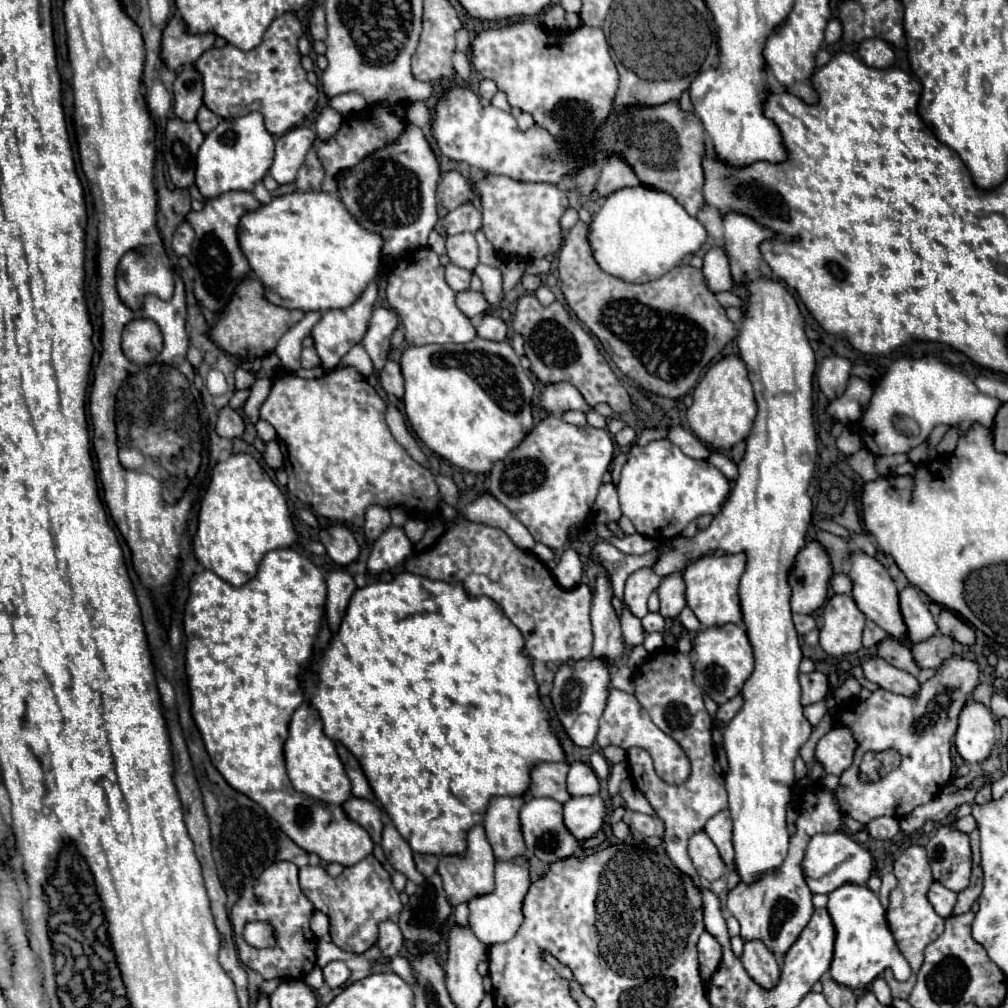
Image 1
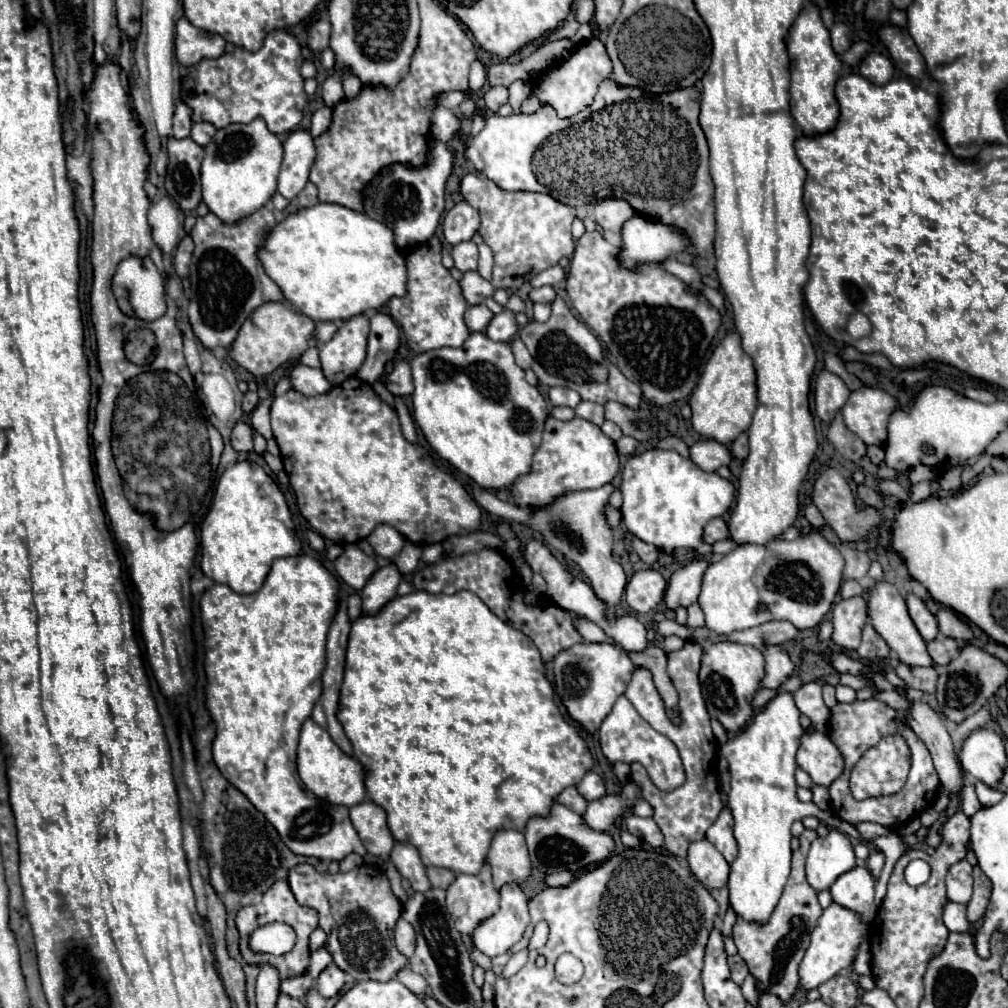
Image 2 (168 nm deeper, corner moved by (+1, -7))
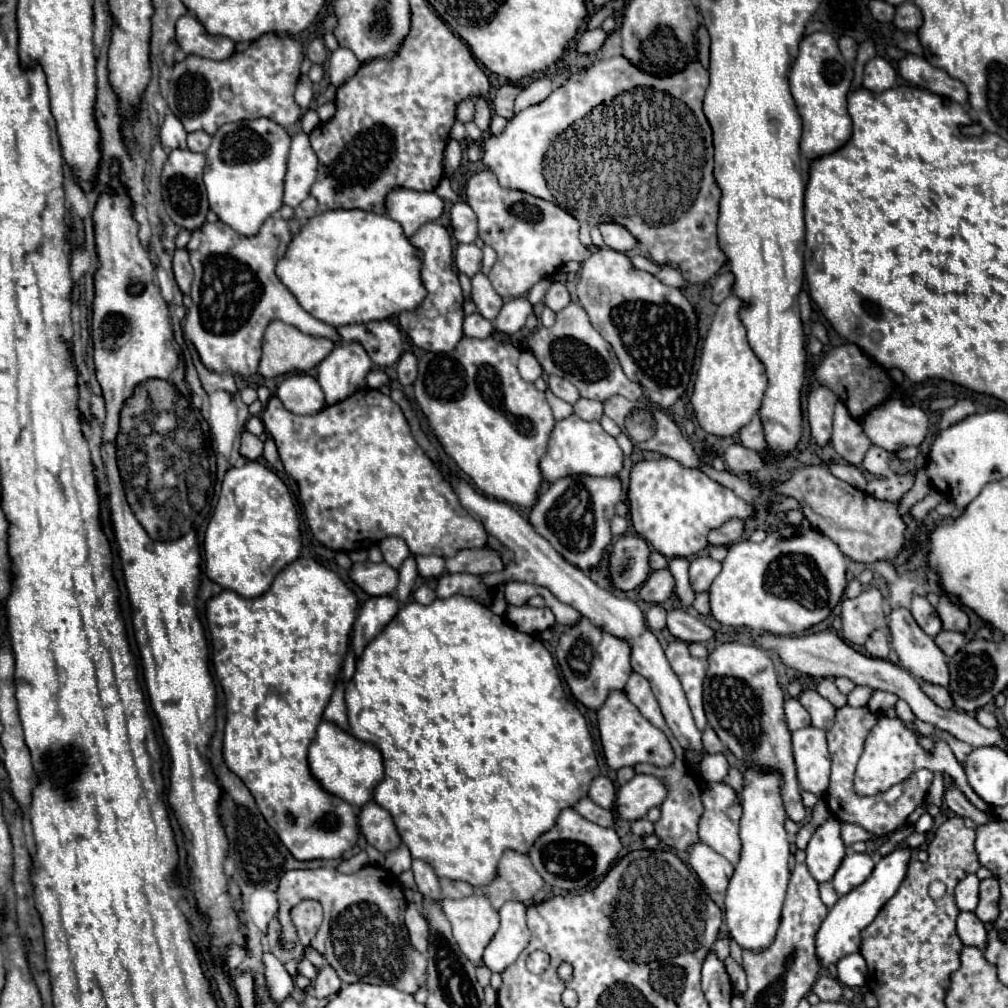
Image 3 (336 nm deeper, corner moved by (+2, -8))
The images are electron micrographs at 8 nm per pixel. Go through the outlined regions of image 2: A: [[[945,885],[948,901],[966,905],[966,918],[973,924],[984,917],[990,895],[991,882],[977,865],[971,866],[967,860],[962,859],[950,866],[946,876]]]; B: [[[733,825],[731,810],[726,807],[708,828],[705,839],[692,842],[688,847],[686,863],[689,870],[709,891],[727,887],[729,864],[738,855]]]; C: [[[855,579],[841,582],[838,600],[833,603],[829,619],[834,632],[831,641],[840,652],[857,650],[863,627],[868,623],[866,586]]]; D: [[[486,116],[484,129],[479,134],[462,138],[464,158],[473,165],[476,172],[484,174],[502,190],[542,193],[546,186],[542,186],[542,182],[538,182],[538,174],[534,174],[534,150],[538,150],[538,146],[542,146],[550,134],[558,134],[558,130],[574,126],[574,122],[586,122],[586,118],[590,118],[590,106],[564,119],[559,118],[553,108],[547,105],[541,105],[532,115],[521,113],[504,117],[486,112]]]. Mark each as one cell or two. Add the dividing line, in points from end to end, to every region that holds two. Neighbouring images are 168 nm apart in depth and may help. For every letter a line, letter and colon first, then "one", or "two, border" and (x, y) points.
A: two, border (973, 867), (972, 895), (967, 904)
B: two, border (705, 839), (725, 859), (728, 865)
C: two, border (865, 593), (851, 597), (838, 599)
D: one

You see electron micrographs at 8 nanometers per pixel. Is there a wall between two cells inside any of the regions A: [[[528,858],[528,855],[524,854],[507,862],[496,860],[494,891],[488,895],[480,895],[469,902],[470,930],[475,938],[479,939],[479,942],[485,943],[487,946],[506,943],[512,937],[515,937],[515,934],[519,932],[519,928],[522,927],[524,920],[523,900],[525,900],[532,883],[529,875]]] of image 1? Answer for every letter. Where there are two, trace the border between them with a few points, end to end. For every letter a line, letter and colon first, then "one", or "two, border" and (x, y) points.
A: one

